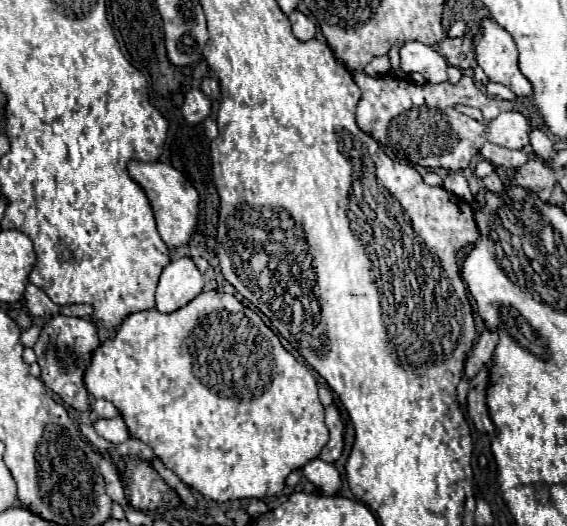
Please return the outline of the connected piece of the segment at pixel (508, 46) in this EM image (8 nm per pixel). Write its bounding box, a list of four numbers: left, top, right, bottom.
[475,18,531,98]

